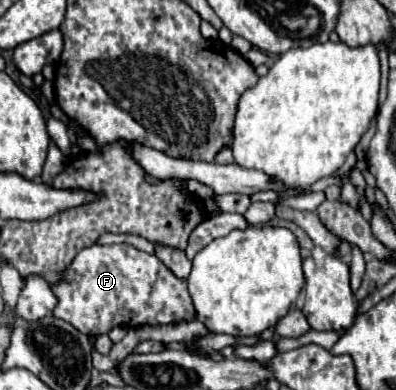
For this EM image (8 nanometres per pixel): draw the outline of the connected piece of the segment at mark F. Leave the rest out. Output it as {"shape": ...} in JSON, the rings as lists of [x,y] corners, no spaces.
{"shape":[[[95,243],[83,249],[63,273],[61,283],[53,285],[53,293],[59,299],[53,315],[95,337],[109,333],[113,327],[167,325],[195,319],[185,279],[175,277],[155,255],[127,243]]]}

